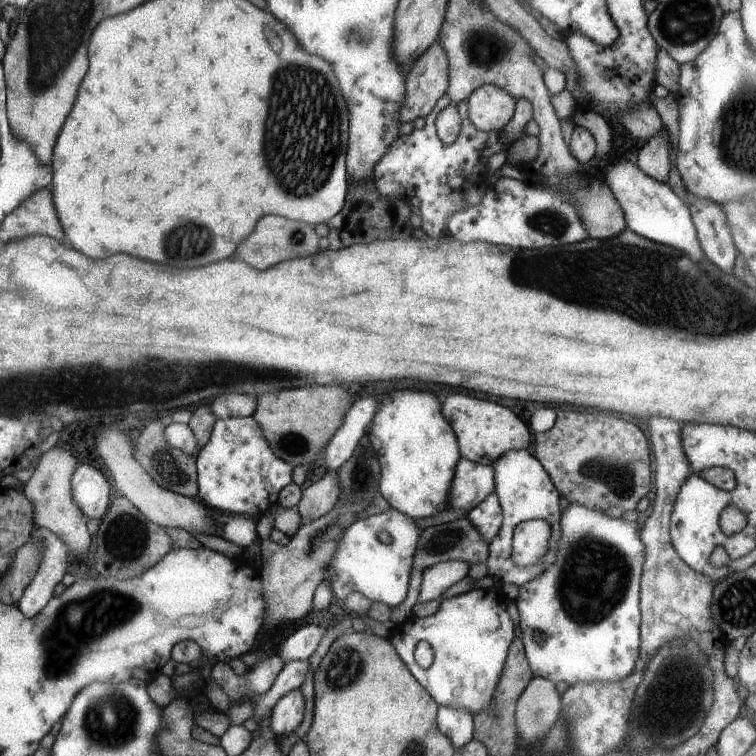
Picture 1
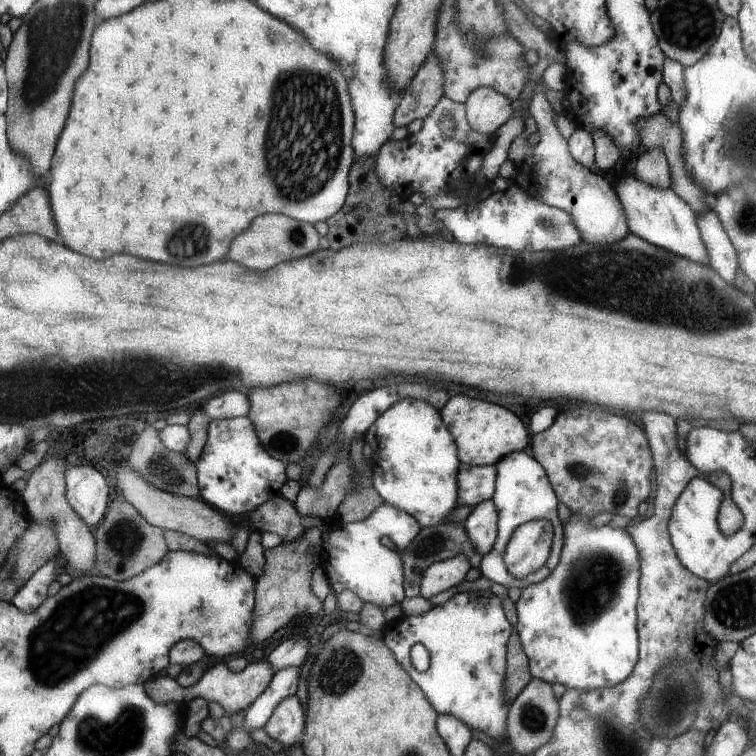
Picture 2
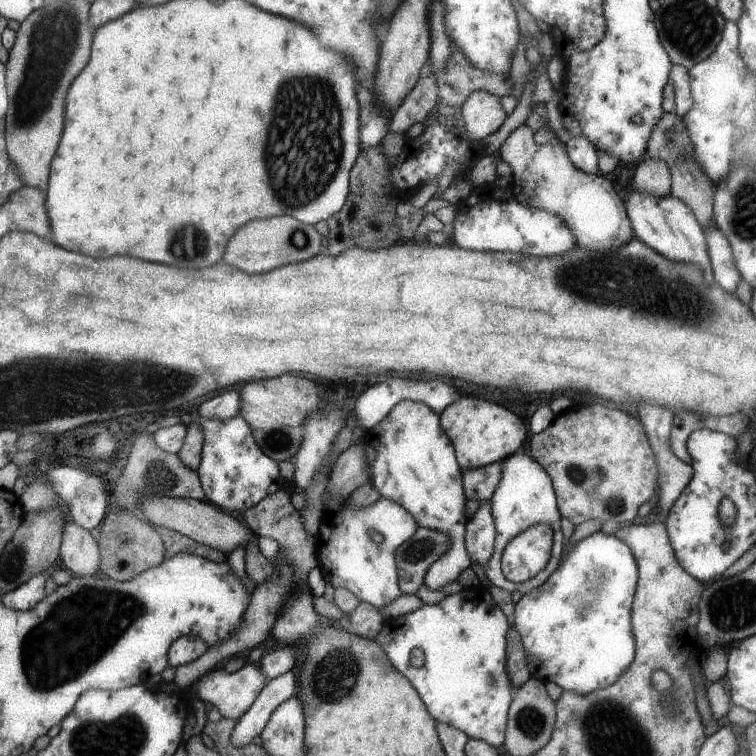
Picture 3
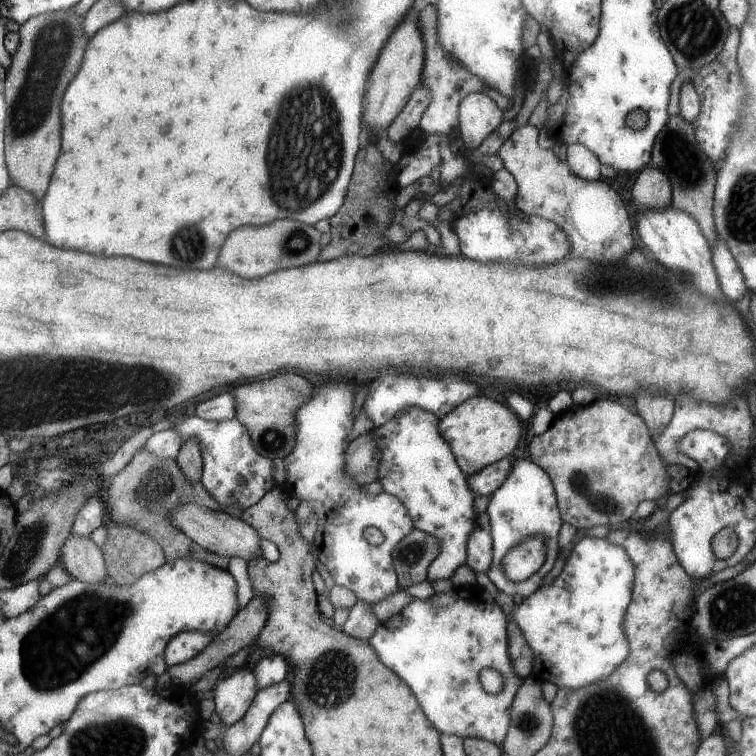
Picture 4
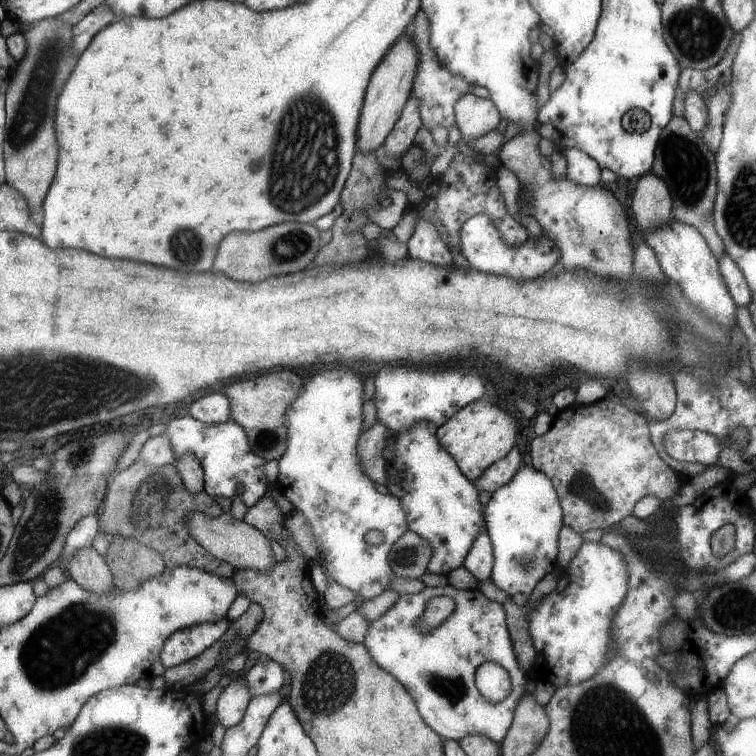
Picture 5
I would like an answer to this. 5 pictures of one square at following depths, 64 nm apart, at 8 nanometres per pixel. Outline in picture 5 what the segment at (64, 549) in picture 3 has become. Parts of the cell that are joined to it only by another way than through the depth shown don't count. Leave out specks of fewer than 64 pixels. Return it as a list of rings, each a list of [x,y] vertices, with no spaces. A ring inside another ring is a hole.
[[[91,546],[81,548],[71,556],[67,576],[71,580],[75,580],[81,588],[85,588],[87,592],[93,592],[99,596],[111,594],[111,590],[115,588],[113,572],[111,572],[109,564]]]

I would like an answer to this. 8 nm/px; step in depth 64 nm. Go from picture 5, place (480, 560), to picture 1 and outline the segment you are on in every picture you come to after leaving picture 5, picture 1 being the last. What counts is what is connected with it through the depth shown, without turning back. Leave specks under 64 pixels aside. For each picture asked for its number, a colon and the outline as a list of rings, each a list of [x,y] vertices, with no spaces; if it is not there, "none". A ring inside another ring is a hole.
1: [[[495,490],[479,506],[469,510],[465,518],[469,518],[469,522],[479,530],[479,534],[485,538],[485,542],[491,542],[493,536],[499,532],[501,520],[503,520],[501,504],[499,504]]]
2: [[[493,498],[483,500],[475,508],[471,508],[463,526],[465,526],[465,532],[471,540],[471,544],[477,550],[477,554],[485,556],[491,552],[491,546],[495,544],[497,530],[499,530],[497,522],[499,522],[499,514],[497,514]]]
3: [[[483,502],[479,510],[465,524],[465,548],[473,564],[485,566],[495,546],[495,522],[491,514],[491,502]]]
4: [[[487,512],[477,514],[475,526],[467,536],[467,562],[465,566],[473,568],[475,572],[485,574],[493,560],[493,542],[491,542],[491,524]]]

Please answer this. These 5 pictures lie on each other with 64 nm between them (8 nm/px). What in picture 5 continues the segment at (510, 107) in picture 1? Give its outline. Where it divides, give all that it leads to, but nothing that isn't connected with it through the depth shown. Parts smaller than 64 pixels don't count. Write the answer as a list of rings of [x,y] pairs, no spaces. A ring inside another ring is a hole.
[[[465,94],[455,102],[455,126],[463,136],[463,142],[475,140],[497,128],[501,120],[499,110],[491,98],[477,98]]]

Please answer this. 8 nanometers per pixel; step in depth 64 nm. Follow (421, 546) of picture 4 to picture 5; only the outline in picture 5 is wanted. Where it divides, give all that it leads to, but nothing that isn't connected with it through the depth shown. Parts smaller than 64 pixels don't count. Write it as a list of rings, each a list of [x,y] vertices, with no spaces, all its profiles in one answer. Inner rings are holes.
[[[415,532],[401,534],[389,548],[387,562],[395,578],[415,578],[427,572],[427,564],[431,560],[431,546]]]

